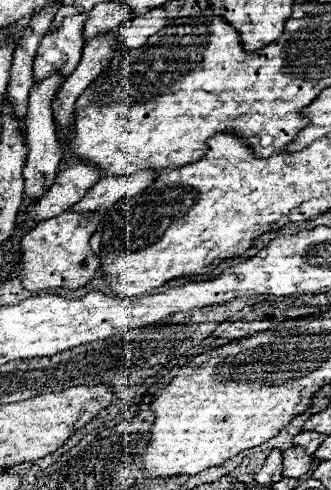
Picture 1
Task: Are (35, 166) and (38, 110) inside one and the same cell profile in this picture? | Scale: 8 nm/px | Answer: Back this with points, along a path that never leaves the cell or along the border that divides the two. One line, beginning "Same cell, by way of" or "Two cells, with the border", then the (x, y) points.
Same cell, by way of (36, 137)

